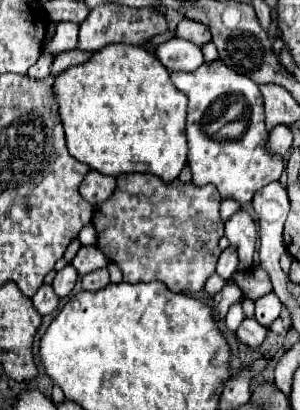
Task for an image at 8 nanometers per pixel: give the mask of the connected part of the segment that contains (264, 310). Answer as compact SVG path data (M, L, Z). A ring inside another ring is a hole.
M272 292L262 296L260 300L256 300L256 320L262 324L262 326L270 326L278 316L280 316L280 310L282 310L282 302L278 296L274 296Z

